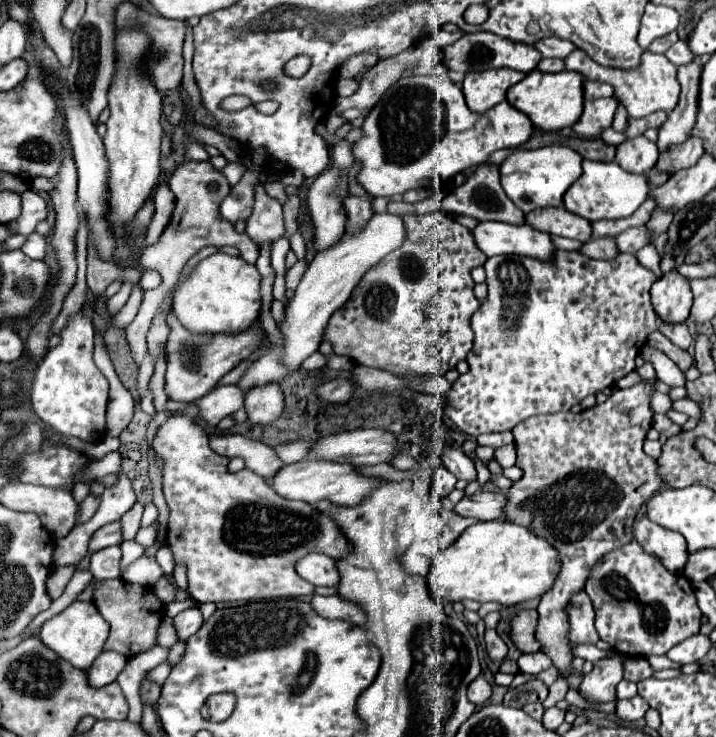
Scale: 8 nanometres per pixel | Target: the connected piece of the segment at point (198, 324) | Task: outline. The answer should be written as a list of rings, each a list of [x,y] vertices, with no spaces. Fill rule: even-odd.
[[[213,254],[201,260],[191,276],[177,288],[173,298],[173,312],[177,320],[191,332],[191,334],[241,334],[249,330],[261,312],[261,276],[253,264],[247,264],[239,256],[227,254]]]

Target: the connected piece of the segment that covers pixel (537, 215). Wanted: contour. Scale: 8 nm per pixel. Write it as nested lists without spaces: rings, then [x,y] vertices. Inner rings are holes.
[[[563,206],[533,210],[525,216],[525,224],[553,236],[573,238],[581,242],[587,242],[591,234],[591,222],[583,220],[581,216],[575,216],[573,212],[567,212],[567,208]]]

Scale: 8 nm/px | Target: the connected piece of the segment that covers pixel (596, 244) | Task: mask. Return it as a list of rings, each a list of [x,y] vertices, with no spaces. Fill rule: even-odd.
[[[591,240],[583,244],[581,254],[591,258],[601,258],[601,260],[613,260],[619,254],[619,250],[613,240]]]

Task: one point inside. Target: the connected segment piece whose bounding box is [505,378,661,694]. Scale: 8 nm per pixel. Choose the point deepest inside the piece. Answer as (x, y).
(586, 476)

